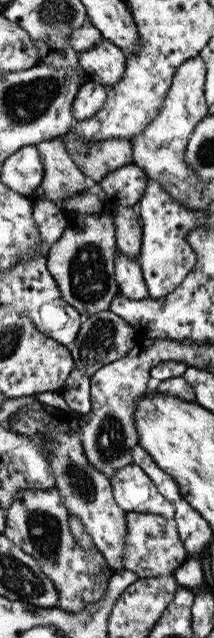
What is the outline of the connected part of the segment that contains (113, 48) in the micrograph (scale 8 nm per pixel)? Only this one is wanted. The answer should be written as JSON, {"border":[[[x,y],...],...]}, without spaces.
{"border":[[[102,38],[92,49],[78,54],[87,80],[114,88],[126,74],[127,56],[118,45]]]}

